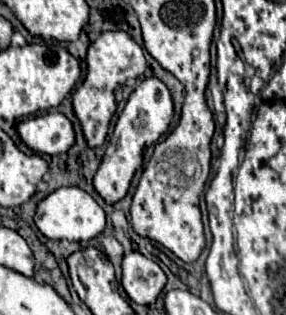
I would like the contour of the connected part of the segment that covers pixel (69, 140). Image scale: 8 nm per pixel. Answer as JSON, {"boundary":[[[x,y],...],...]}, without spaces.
{"boundary":[[[58,111],[42,113],[18,123],[18,137],[26,147],[40,155],[58,155],[74,143],[72,123]]]}

